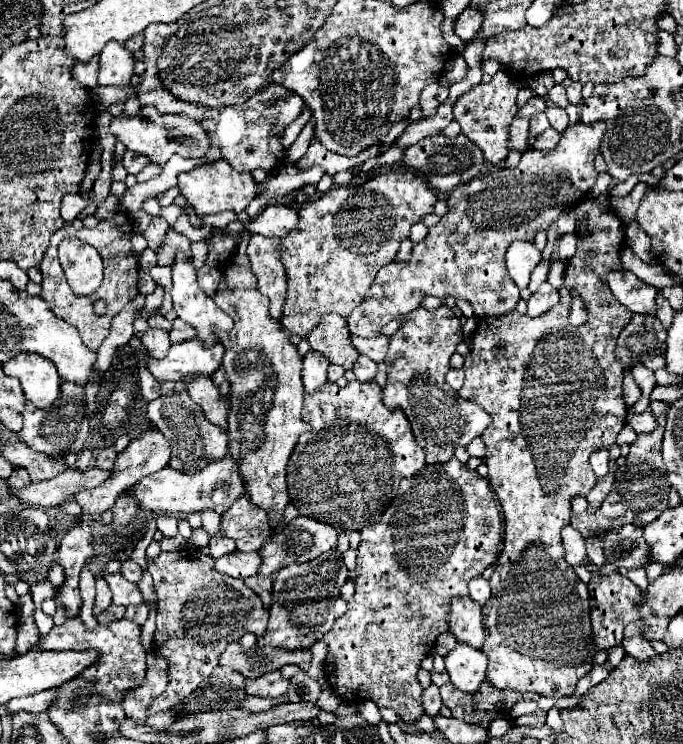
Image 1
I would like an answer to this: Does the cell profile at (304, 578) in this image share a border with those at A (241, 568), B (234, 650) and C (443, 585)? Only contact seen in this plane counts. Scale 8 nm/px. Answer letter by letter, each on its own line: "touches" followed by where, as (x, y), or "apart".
A: apart
B: touches (281, 648)
C: touches (329, 629)

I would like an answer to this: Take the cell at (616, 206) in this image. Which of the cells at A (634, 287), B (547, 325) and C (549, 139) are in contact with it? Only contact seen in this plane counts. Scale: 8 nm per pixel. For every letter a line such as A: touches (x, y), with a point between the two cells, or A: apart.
A: apart
B: touches (615, 215)
C: apart

